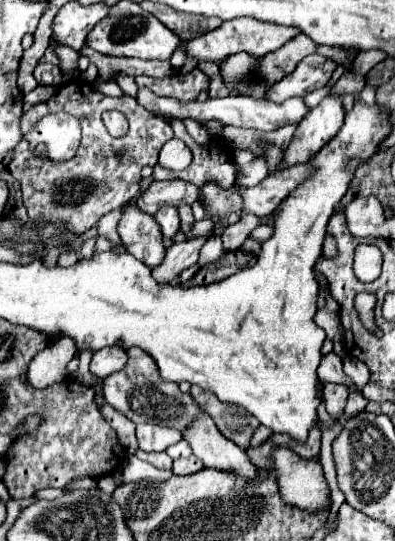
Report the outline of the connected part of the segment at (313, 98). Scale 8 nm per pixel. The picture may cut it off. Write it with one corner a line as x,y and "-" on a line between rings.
329,85
315,90
304,97
305,103
307,104
307,107
309,110
312,110
315,108
315,106
319,105
319,102
325,98
325,96
329,95
332,91
333,87
330,87

